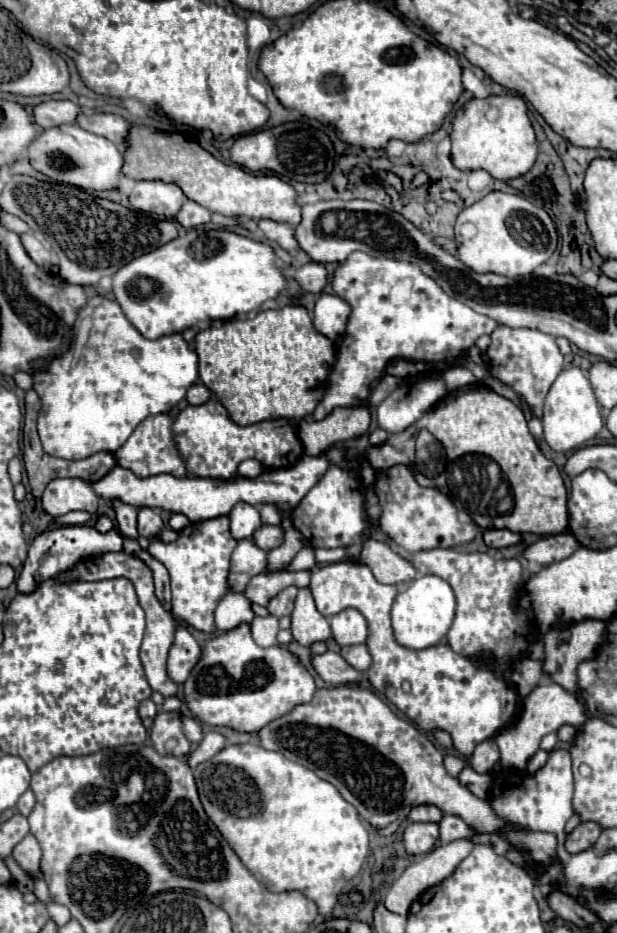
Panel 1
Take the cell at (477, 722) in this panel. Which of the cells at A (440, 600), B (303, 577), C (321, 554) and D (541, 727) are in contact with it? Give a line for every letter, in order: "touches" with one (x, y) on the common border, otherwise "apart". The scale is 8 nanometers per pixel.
A: touches (394, 634)
B: touches (310, 578)
C: touches (333, 562)
D: touches (513, 723)

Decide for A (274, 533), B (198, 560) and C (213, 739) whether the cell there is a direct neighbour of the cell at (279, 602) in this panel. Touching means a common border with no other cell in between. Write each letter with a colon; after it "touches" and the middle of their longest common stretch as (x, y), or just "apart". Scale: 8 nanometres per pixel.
A: apart
B: apart
C: apart

